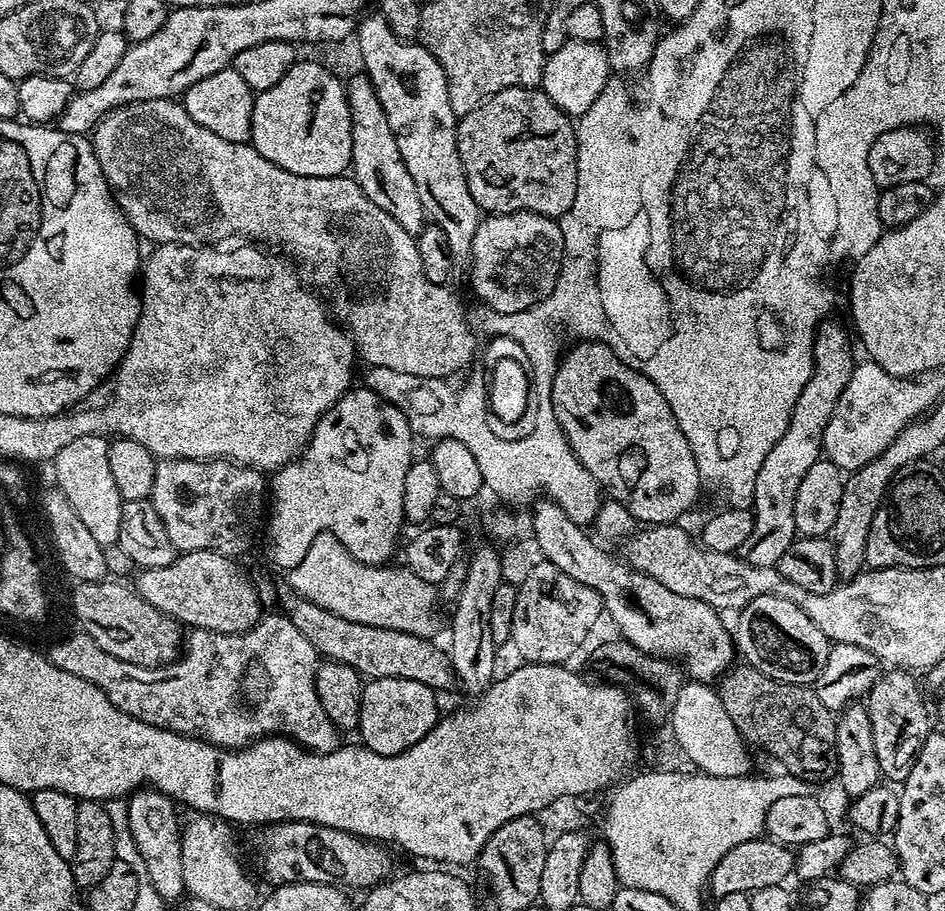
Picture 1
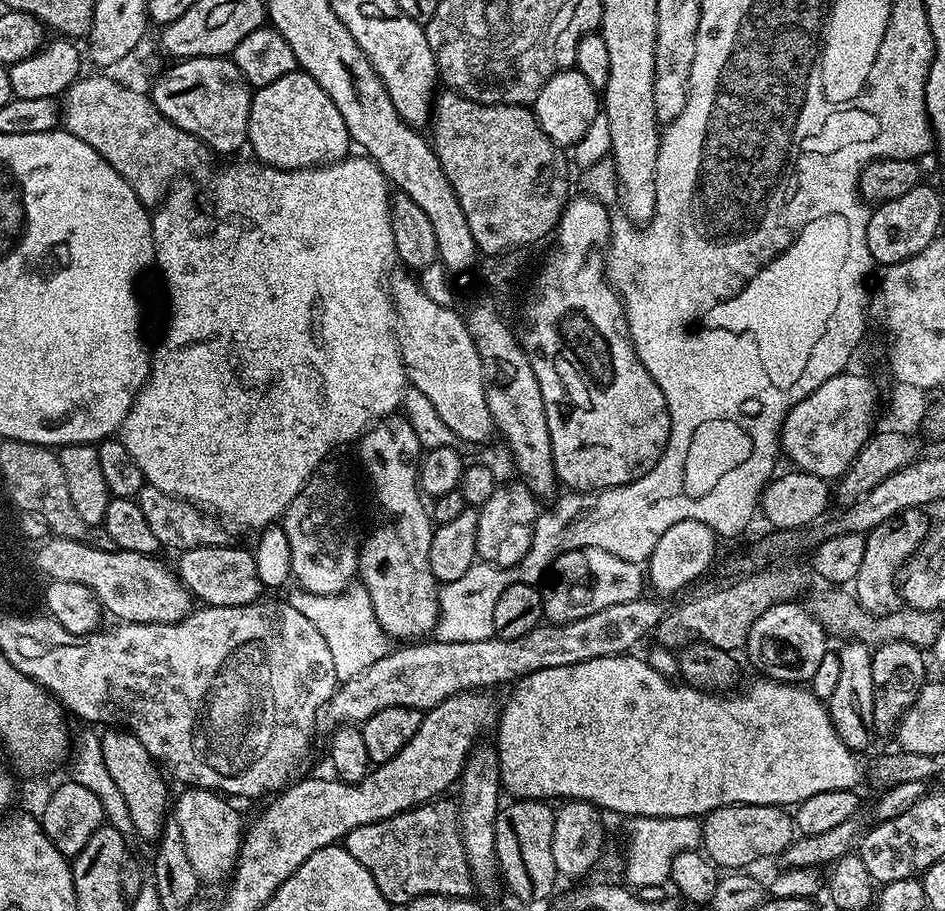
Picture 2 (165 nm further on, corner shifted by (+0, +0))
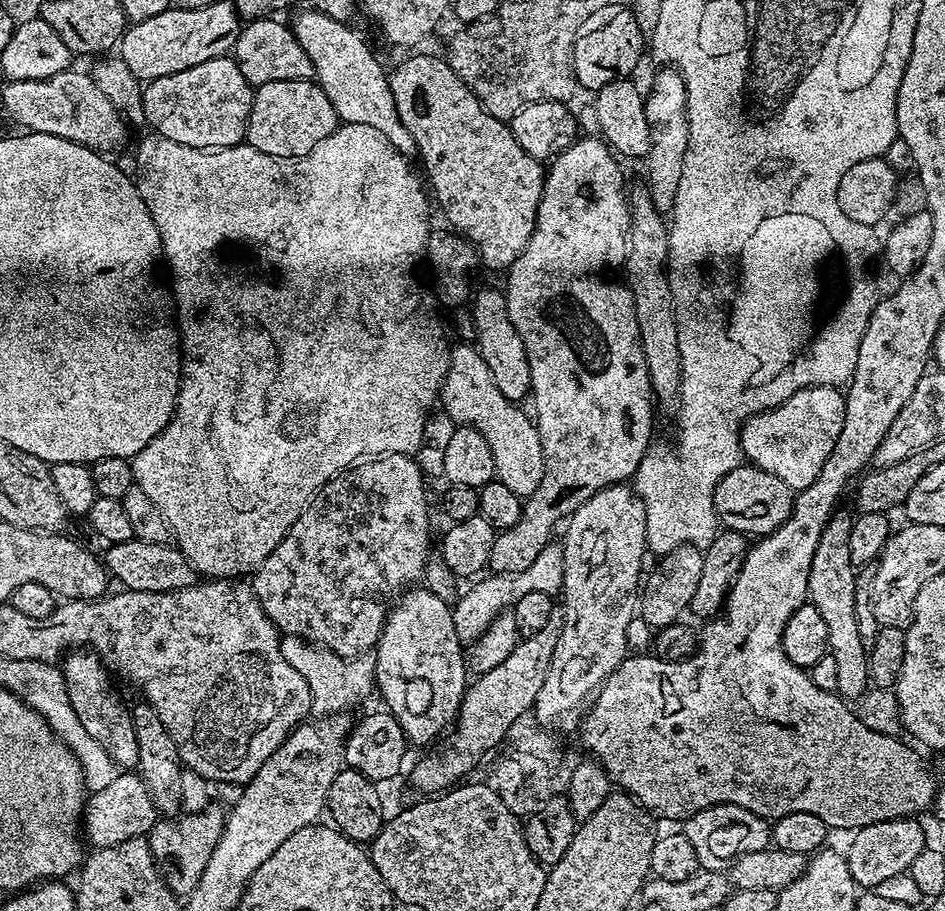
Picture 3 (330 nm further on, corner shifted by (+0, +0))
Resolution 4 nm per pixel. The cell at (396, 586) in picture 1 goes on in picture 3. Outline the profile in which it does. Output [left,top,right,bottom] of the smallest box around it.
[452,549,564,644]

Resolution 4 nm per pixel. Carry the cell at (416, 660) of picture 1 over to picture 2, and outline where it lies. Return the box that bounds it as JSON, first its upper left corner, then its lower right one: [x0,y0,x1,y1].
[174,544,265,608]

